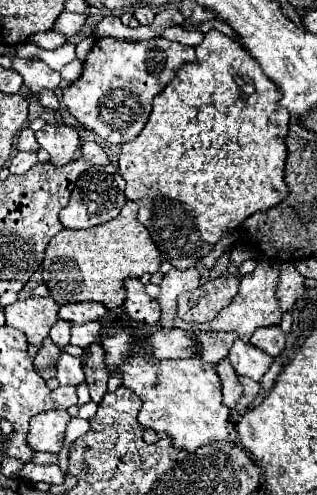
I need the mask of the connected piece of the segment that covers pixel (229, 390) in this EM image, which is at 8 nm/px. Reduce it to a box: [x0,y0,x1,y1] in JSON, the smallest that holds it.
[216,358,242,410]

